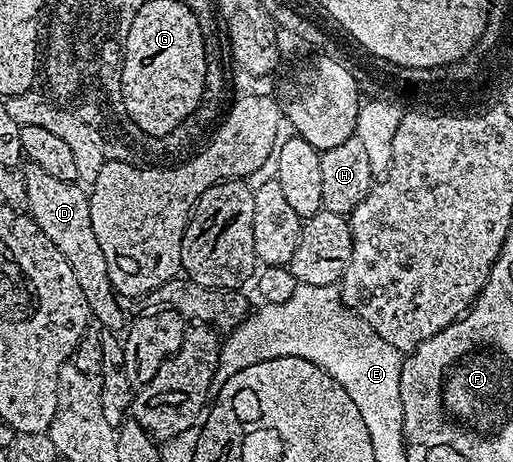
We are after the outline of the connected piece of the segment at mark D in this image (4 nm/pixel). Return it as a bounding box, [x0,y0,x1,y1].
[24,164,122,330]

